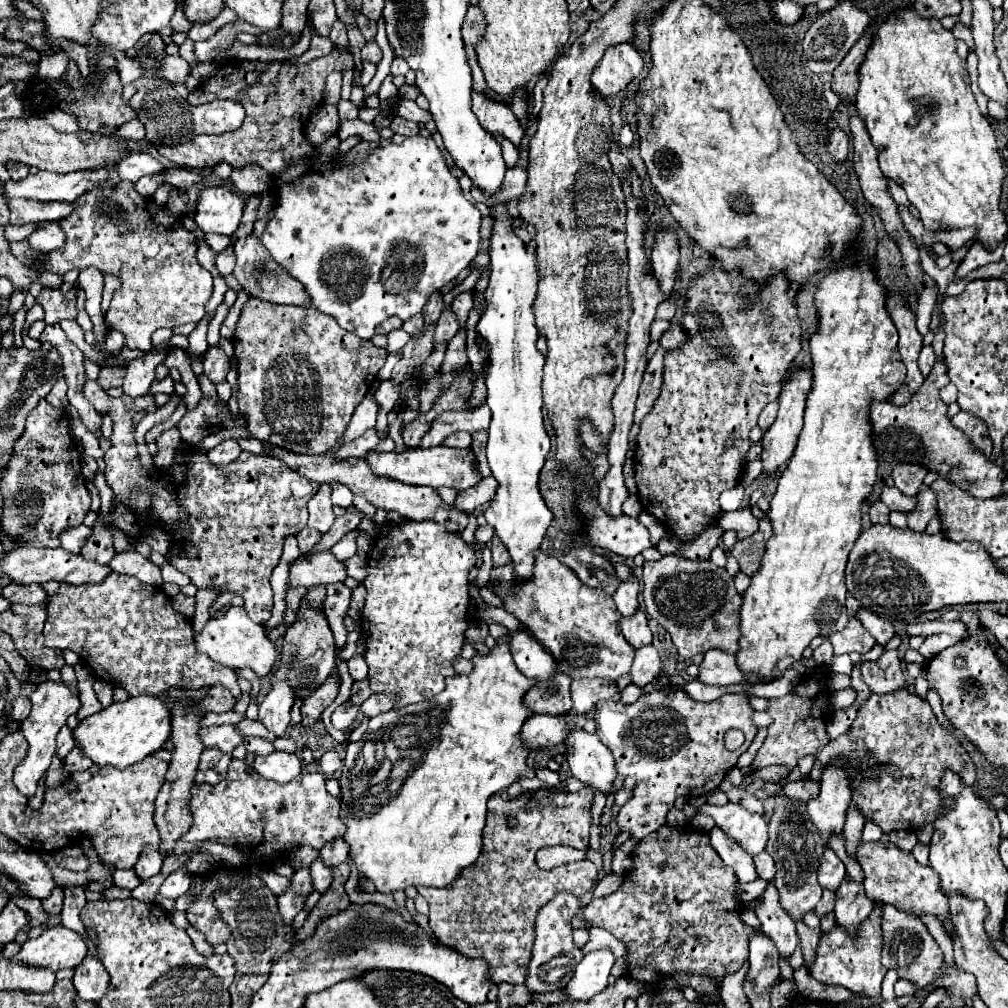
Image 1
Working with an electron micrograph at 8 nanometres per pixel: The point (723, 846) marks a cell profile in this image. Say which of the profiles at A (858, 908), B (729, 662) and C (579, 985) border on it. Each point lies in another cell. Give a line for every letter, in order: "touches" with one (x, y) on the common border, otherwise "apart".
A: apart
B: apart
C: apart

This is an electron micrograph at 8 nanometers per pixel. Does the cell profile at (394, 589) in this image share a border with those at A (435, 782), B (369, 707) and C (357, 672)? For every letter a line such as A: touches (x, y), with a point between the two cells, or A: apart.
A: touches (429, 697)
B: touches (388, 694)
C: touches (367, 665)

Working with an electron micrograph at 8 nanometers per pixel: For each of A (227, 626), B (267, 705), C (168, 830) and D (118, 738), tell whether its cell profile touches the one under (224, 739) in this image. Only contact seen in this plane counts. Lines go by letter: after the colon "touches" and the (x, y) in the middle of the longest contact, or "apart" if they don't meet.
A: apart
B: apart
C: touches (201, 739)
D: apart

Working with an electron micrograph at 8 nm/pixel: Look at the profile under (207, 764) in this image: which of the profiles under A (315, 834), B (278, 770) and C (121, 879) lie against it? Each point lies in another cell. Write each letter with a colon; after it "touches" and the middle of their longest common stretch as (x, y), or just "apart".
A: touches (220, 780)
B: apart
C: apart

